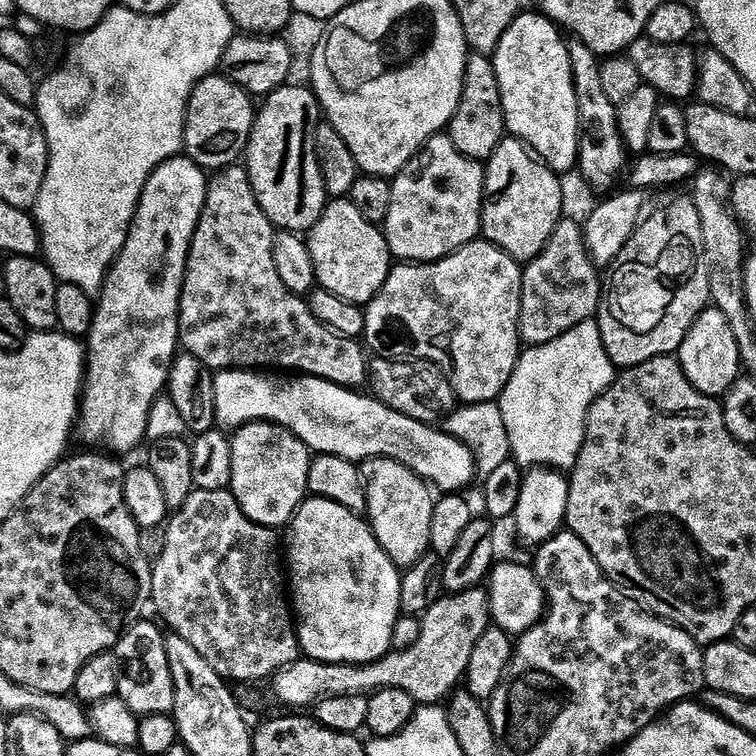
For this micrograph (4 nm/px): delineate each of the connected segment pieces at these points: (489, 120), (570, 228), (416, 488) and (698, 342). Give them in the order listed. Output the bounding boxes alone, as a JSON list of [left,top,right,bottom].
[[446,55,506,162],[519,218,602,345],[359,456,433,568],[678,306,742,398]]

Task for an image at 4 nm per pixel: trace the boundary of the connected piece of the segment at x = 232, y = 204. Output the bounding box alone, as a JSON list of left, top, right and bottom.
[179,166,370,390]

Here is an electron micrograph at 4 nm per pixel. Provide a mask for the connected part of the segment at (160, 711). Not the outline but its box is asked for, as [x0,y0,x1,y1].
[114,618,174,718]

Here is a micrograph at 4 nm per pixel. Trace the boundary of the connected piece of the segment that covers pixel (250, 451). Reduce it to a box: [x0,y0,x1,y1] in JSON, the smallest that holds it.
[231,420,313,529]

